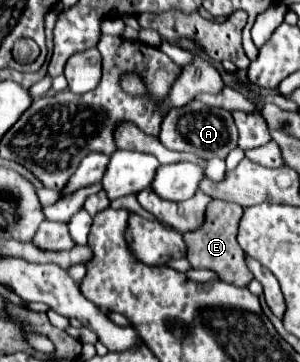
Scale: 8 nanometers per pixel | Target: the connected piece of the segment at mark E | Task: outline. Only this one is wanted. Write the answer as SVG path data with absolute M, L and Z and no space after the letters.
M213 199L207 205L207 223L203 225L203 229L195 233L185 233L185 241L189 245L187 259L193 265L193 269L211 269L219 275L219 279L223 279L225 283L233 283L237 287L249 285L249 281L253 279L253 273L249 271L245 253L243 249L239 249L239 243L237 243L237 225L241 215L243 215L243 207L229 201Z

